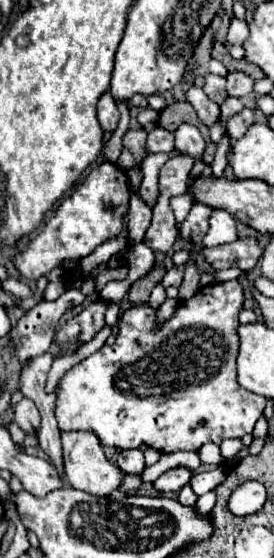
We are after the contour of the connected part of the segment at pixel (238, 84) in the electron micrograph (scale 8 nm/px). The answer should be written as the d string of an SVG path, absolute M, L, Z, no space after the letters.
M234 71L234 73L230 73L228 77L226 77L226 91L228 91L228 95L232 95L232 97L244 97L244 95L248 95L248 93L252 93L252 87L254 87L254 81L252 81L252 77L248 77L246 73L242 73L242 71Z

